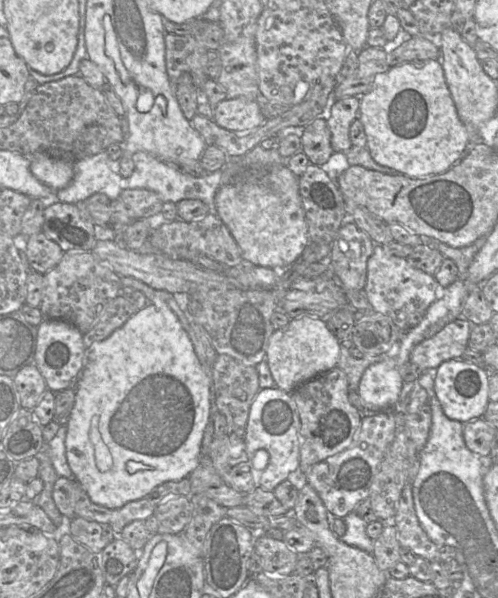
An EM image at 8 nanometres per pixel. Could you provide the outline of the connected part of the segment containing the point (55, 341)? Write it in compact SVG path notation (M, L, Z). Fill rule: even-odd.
M44 318L37 326L35 364L45 379L47 389L58 392L77 385L85 366L85 355L83 334L73 324L60 319Z

